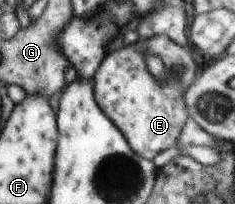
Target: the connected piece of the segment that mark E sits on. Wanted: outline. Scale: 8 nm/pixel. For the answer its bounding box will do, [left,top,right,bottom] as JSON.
[92,35,197,161]

